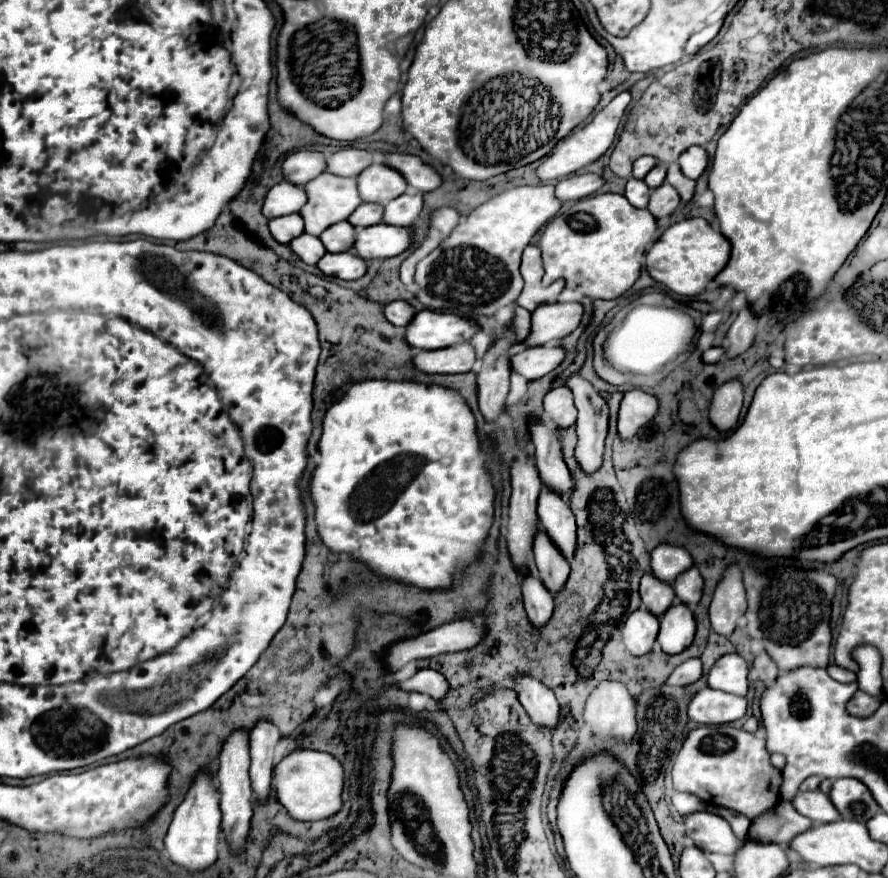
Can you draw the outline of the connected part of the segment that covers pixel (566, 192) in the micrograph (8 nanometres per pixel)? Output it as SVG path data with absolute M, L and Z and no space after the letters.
M579 174L565 178L555 184L555 194L567 202L567 200L581 200L585 196L595 194L605 184L605 178L599 174Z

